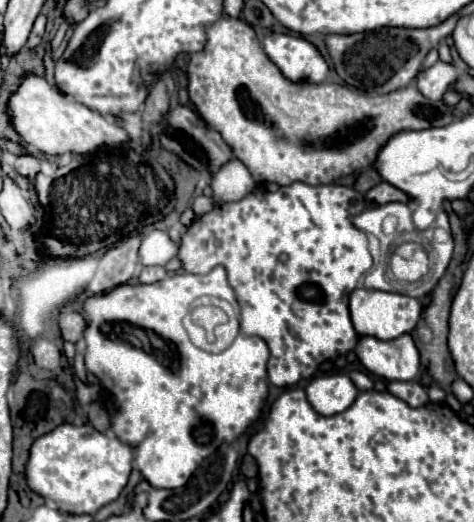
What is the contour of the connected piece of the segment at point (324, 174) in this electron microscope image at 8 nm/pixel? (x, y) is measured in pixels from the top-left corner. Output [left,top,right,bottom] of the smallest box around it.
[186,17,456,185]

